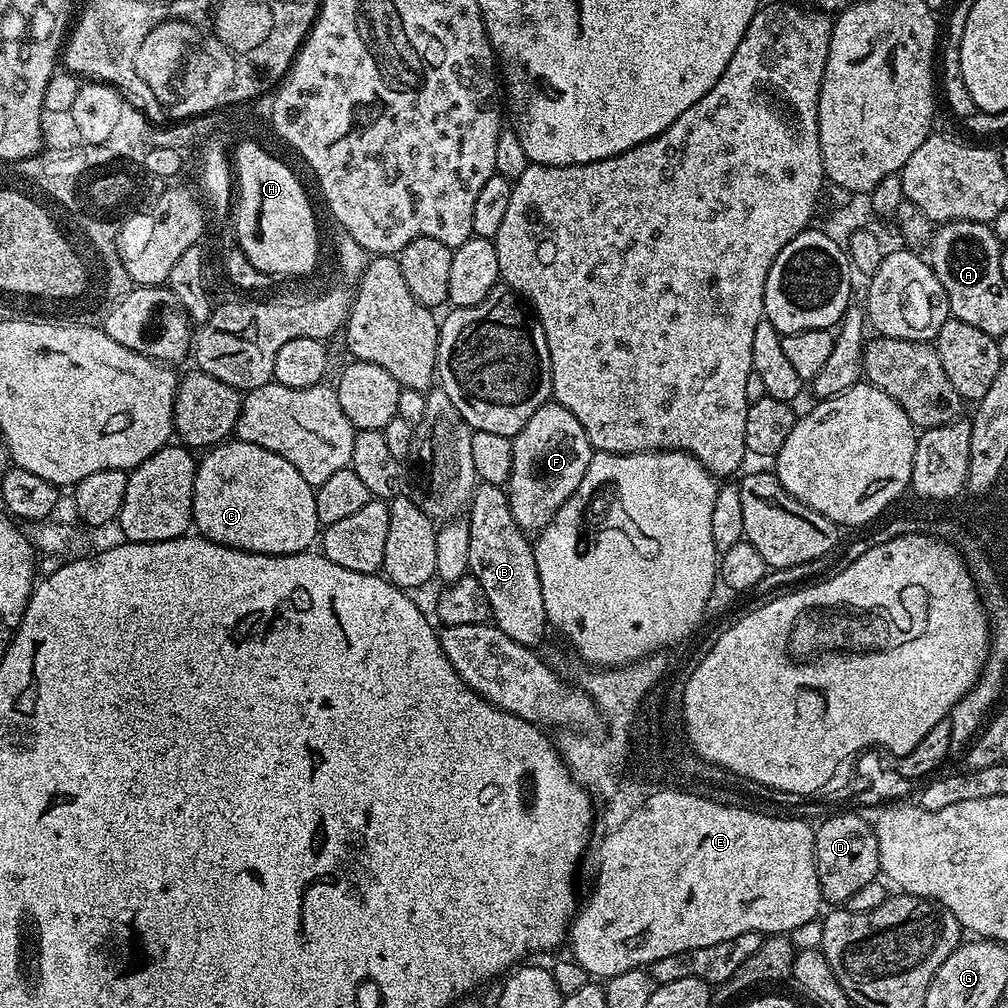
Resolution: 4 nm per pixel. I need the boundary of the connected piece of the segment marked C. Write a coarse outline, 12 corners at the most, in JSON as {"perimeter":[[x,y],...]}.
{"perimeter":[[207,449],[192,523],[215,544],[309,551],[316,489],[282,454]]}

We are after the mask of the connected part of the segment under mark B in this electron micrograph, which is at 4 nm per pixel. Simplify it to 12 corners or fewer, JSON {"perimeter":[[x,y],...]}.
{"perimeter":[[477,483],[471,576],[491,623],[535,649],[550,628],[533,541],[507,491]]}

